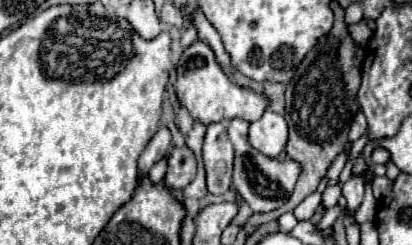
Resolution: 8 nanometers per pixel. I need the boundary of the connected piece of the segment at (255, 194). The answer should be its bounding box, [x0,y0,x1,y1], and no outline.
[228,119,302,213]

